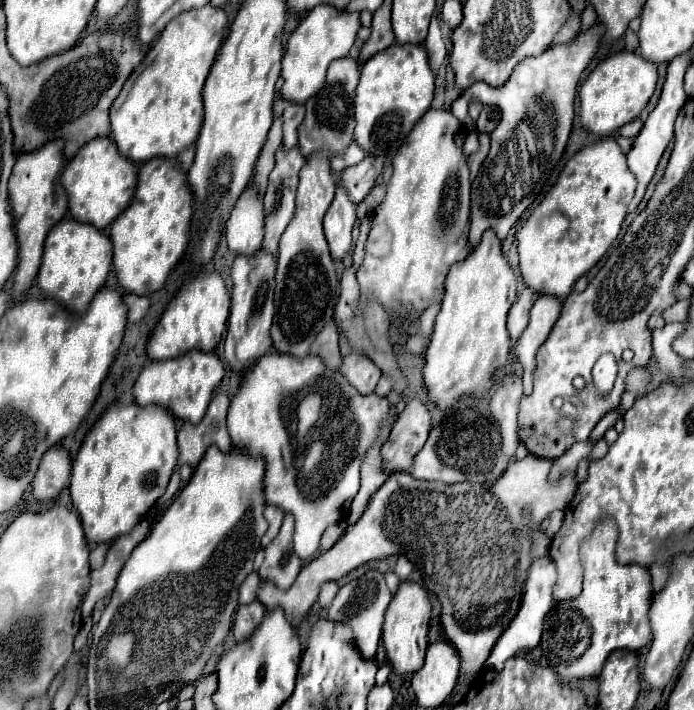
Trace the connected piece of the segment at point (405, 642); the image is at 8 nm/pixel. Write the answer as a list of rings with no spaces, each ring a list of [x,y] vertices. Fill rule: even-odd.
[[[402,581],[396,595],[392,597],[392,601],[386,609],[384,631],[382,631],[386,657],[396,673],[400,673],[400,675],[414,673],[424,665],[424,655],[426,655],[426,647],[428,647],[430,611],[432,611],[432,607],[430,607],[426,589],[420,583]]]

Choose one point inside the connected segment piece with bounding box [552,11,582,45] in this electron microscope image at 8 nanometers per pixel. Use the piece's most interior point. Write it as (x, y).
(571, 28)

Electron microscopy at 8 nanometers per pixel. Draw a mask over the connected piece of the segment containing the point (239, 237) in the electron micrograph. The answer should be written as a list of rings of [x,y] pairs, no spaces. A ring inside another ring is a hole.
[[[248,185],[238,197],[224,229],[228,249],[242,255],[252,255],[262,247],[264,239],[264,205],[262,195]]]

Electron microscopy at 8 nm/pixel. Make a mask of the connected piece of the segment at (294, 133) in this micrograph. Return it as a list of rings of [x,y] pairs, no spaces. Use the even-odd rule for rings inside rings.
[[[276,101],[274,103],[276,113],[282,117],[284,121],[284,149],[290,149],[294,145],[298,145],[298,125],[304,119],[304,105],[300,103],[292,103],[292,101]]]

